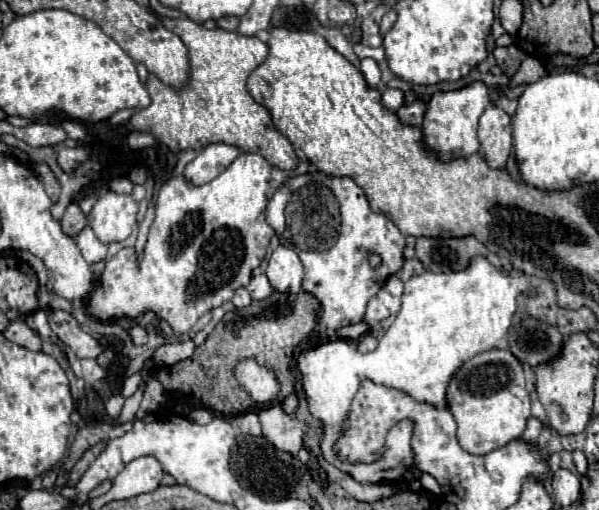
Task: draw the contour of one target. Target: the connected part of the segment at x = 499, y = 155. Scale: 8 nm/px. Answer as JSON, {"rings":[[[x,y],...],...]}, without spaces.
{"rings":[[[488,106],[480,116],[478,140],[490,168],[504,168],[512,152],[512,118],[498,106]]]}

